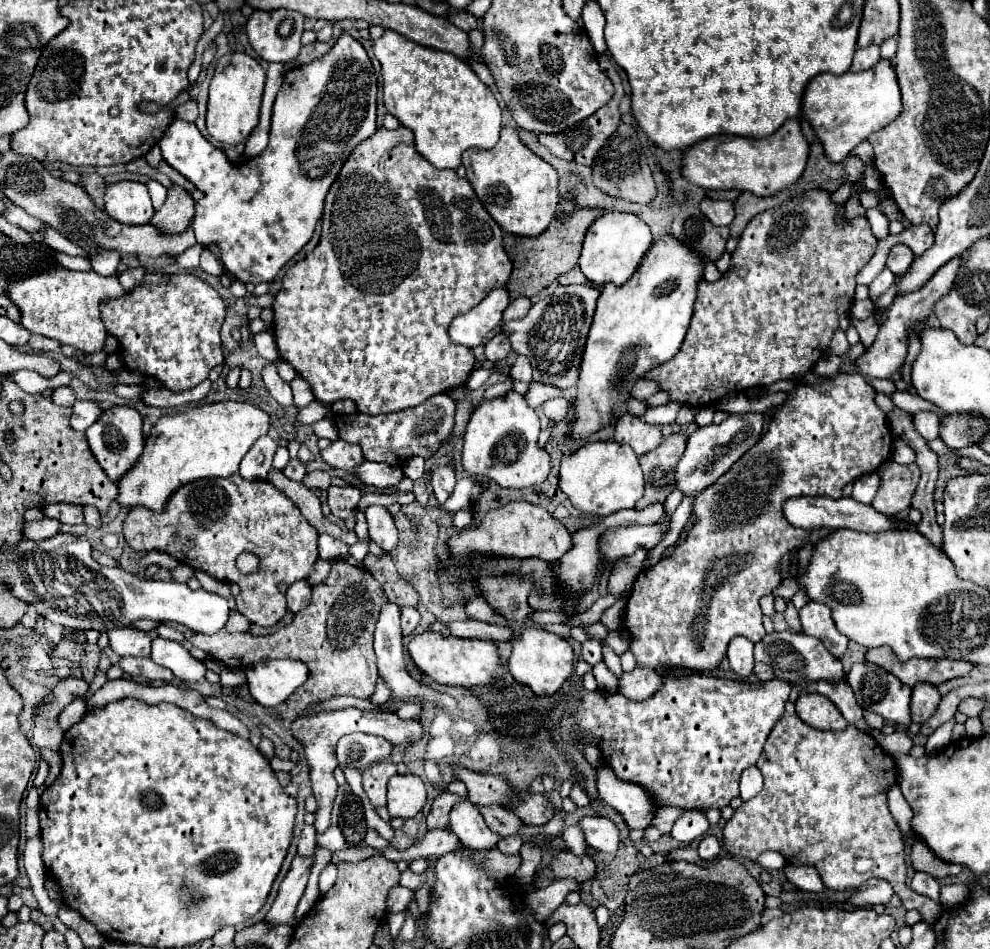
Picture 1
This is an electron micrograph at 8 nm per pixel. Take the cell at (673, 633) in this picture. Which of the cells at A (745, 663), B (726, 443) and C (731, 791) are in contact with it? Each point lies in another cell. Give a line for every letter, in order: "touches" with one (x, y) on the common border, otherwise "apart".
A: touches (736, 637)
B: touches (732, 465)
C: touches (700, 672)

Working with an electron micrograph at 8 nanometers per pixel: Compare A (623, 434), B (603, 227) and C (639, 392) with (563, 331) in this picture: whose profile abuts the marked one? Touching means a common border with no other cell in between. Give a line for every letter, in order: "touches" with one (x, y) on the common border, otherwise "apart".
A: apart
B: touches (593, 284)
C: apart

